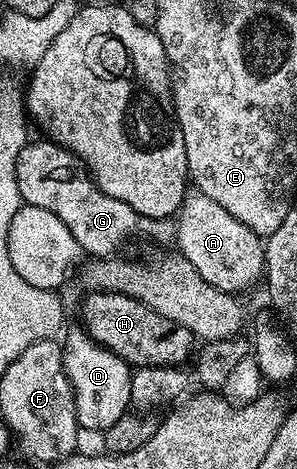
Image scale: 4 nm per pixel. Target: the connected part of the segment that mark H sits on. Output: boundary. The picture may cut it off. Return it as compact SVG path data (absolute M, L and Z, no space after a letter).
M93 291L82 297L83 304L79 307L79 315L83 318L82 330L96 343L130 363L132 368L179 367L186 364L187 358L192 358L190 329L178 327L173 321L161 317L161 313L149 309L149 305L128 295L108 291Z

